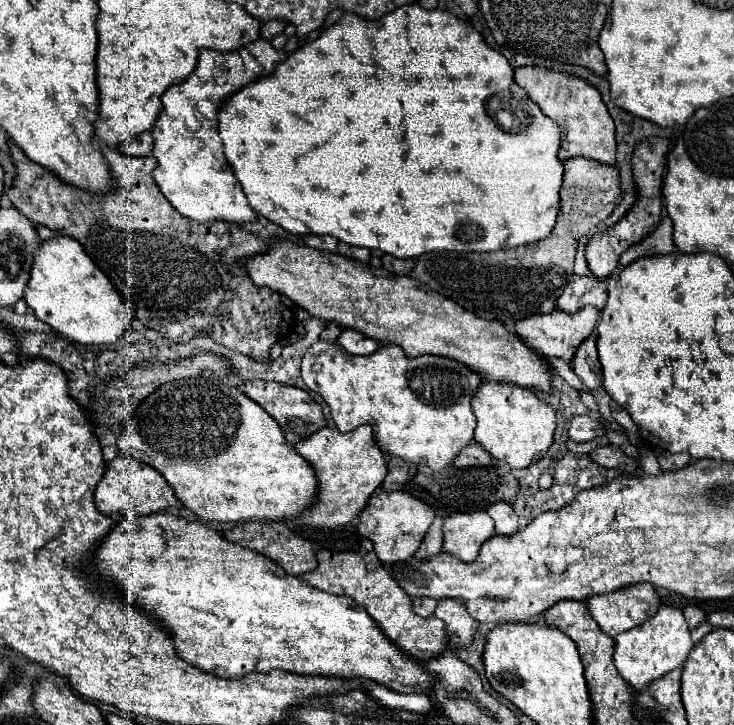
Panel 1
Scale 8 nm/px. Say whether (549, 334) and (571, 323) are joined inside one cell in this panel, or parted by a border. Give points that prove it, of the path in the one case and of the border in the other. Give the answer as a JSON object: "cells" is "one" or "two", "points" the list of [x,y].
{"cells":"one","points":[[560,330]]}

